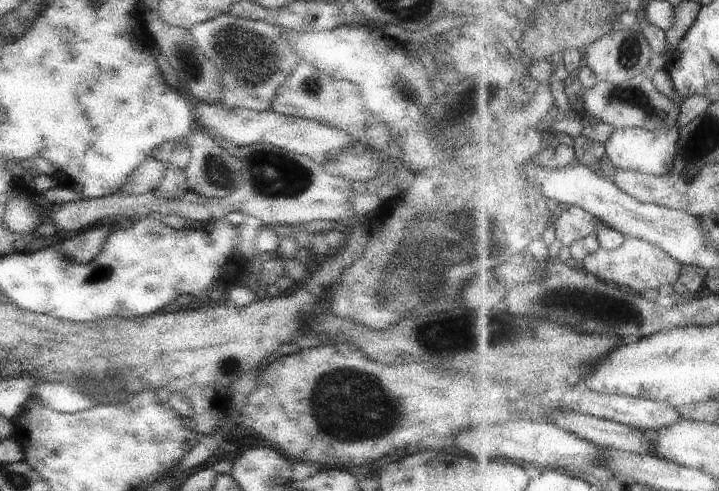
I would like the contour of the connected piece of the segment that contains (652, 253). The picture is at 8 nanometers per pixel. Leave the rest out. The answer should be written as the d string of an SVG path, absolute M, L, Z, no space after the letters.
M630 236L620 248L608 250L602 247L600 252L596 251L584 260L584 268L588 272L600 276L602 280L608 280L623 287L628 286L628 290L642 292L642 294L648 290L662 288L664 284L674 285L678 279L682 280L680 276L682 267L684 265L670 256L660 245Z

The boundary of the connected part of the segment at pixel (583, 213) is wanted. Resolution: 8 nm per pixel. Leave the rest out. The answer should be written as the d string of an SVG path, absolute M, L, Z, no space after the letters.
M571 205L554 221L556 238L562 246L572 246L575 242L594 234L598 230L597 216L582 207Z

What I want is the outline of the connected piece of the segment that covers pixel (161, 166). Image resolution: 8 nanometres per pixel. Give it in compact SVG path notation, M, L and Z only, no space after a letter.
M148 157L128 178L128 182L121 188L131 195L142 193L157 193L167 169L166 162Z

